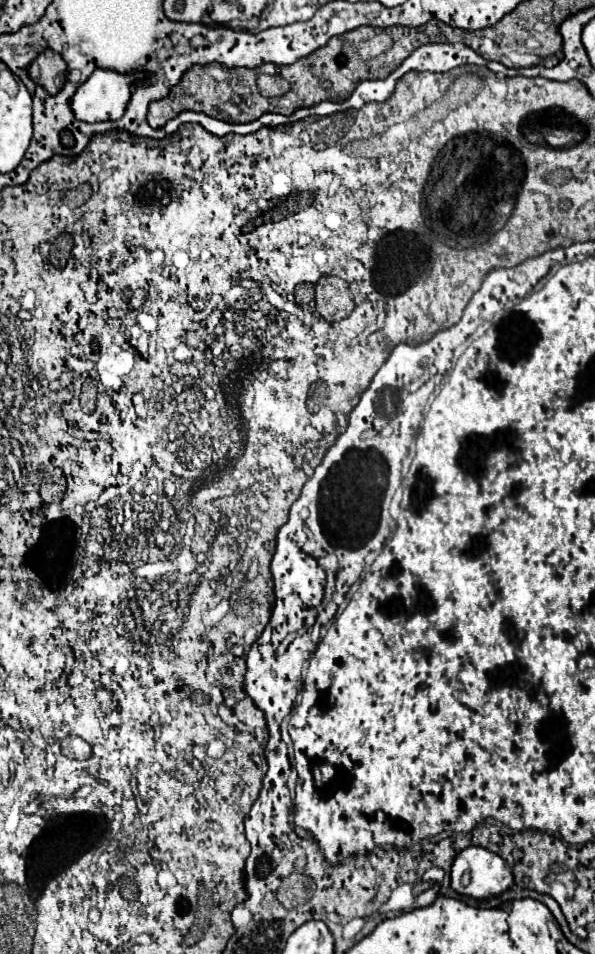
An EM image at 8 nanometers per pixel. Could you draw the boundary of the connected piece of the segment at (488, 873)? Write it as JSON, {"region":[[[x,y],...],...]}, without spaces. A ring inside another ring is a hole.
{"region":[[[466,847],[454,857],[450,887],[460,895],[488,899],[506,891],[512,883],[512,871],[506,867],[504,859],[484,847]],[[466,871],[470,871],[470,883],[462,885],[462,875]]]}

